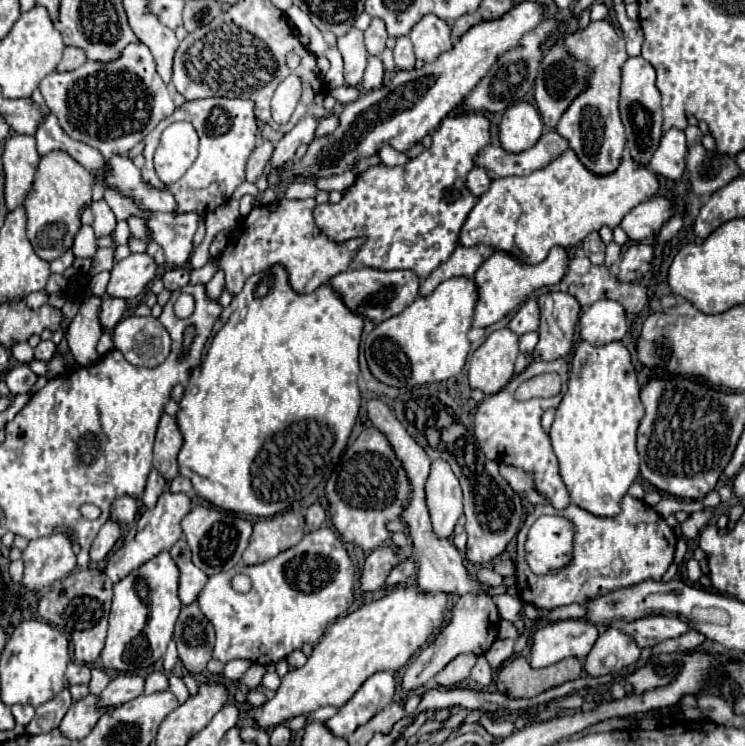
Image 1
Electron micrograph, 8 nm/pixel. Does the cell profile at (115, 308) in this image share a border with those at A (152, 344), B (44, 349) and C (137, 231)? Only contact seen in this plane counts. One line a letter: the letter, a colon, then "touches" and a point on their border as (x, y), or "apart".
A: touches (116, 324)
B: apart
C: apart

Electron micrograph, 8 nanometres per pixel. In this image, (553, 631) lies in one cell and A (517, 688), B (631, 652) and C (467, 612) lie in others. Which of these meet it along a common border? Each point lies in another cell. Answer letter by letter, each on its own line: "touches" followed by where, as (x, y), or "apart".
A: touches (554, 664)
B: touches (592, 646)
C: apart

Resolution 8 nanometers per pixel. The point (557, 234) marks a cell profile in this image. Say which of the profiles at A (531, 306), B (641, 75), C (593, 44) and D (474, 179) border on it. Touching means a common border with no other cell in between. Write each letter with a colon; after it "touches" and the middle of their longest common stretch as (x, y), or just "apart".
A: apart
B: touches (637, 162)
C: touches (590, 170)
D: touches (487, 189)

